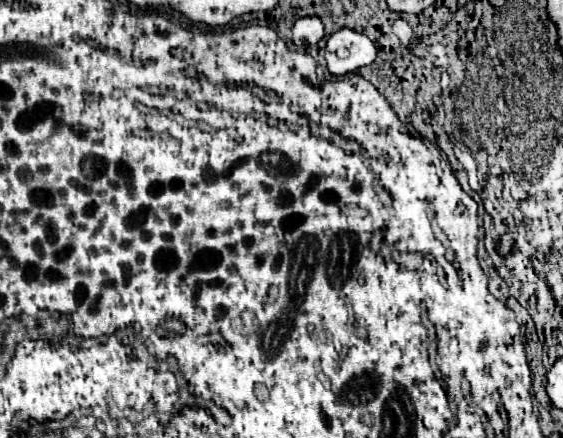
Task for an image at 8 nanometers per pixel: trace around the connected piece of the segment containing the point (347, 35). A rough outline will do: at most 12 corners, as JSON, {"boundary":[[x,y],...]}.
{"boundary":[[351,28],[327,40],[325,60],[335,76],[371,64],[373,42]]}

